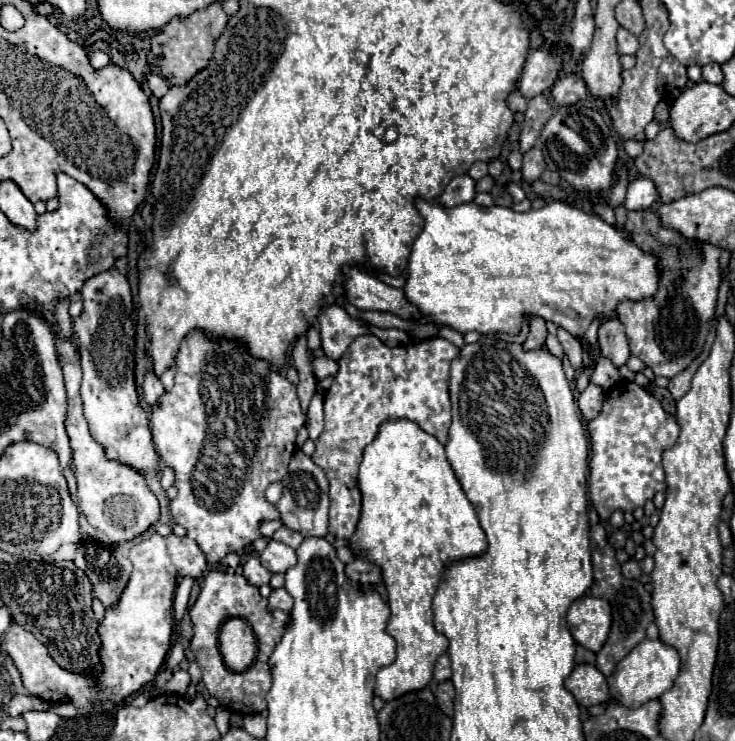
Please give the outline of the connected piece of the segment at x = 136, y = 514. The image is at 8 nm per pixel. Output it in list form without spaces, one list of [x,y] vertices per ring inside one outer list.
[[[58,341],[58,355],[60,365],[64,371],[64,383],[66,383],[66,395],[68,395],[68,415],[66,415],[66,431],[70,437],[70,445],[74,451],[74,467],[76,467],[76,483],[78,483],[78,499],[82,505],[82,511],[88,519],[88,523],[100,533],[100,541],[106,545],[120,545],[126,541],[132,541],[146,533],[156,521],[158,521],[158,499],[148,489],[146,479],[138,473],[132,473],[126,465],[110,463],[104,457],[104,451],[96,441],[92,441],[92,435],[88,431],[88,423],[84,421],[82,413],[82,399],[78,393],[80,387],[80,357],[76,349],[68,341]]]

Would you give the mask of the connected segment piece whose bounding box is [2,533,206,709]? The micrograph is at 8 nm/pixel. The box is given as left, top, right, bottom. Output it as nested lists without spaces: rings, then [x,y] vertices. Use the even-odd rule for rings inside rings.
[[[154,533],[150,539],[134,545],[130,549],[130,561],[134,563],[132,577],[124,589],[124,597],[116,609],[106,611],[106,619],[100,625],[102,649],[100,659],[104,665],[104,673],[96,677],[76,675],[60,669],[52,657],[46,653],[46,647],[32,637],[32,633],[24,631],[22,625],[12,623],[2,639],[2,647],[14,659],[18,671],[22,673],[22,681],[26,689],[48,701],[48,703],[64,703],[70,701],[76,707],[90,707],[94,699],[116,701],[126,699],[128,695],[140,691],[146,683],[154,681],[158,669],[162,667],[166,653],[170,651],[170,635],[172,635],[172,603],[174,591],[178,585],[180,569],[204,569],[206,559],[198,545],[188,537],[160,537]]]

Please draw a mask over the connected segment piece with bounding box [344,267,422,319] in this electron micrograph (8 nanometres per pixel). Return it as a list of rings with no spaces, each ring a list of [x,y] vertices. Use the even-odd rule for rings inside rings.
[[[346,267],[344,275],[348,277],[344,283],[346,297],[352,305],[366,309],[366,311],[392,313],[400,319],[420,319],[422,317],[420,309],[406,297],[402,289],[388,287],[380,279],[368,273],[362,273],[356,267]]]

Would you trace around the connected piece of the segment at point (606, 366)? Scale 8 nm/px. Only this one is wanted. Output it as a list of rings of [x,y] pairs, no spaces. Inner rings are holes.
[[[600,357],[598,365],[594,367],[594,373],[592,373],[590,381],[600,385],[602,389],[610,389],[620,381],[620,373],[618,373],[618,369],[614,367],[614,363],[608,357]]]

